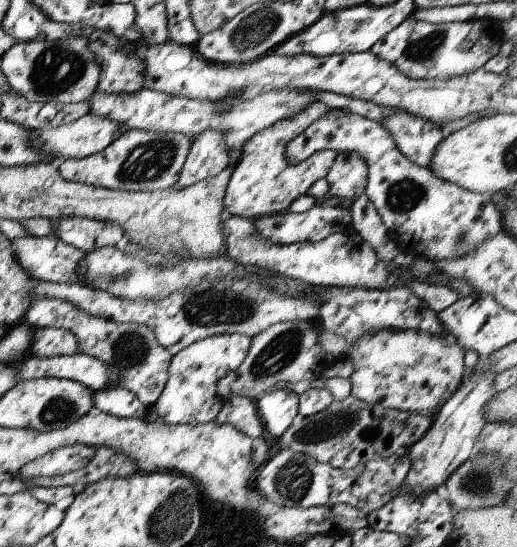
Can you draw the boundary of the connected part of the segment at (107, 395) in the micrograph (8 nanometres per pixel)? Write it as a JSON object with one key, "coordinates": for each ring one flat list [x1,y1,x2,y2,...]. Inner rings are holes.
{"coordinates":[[105,388,92,393,93,407,118,418,143,419,147,408,125,388]]}

